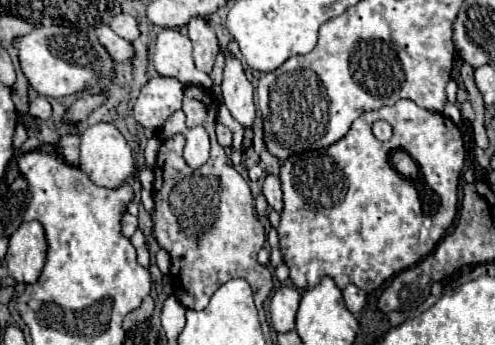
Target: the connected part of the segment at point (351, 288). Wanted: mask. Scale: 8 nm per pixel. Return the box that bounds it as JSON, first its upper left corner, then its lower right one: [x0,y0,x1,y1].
[344,285,366,313]

